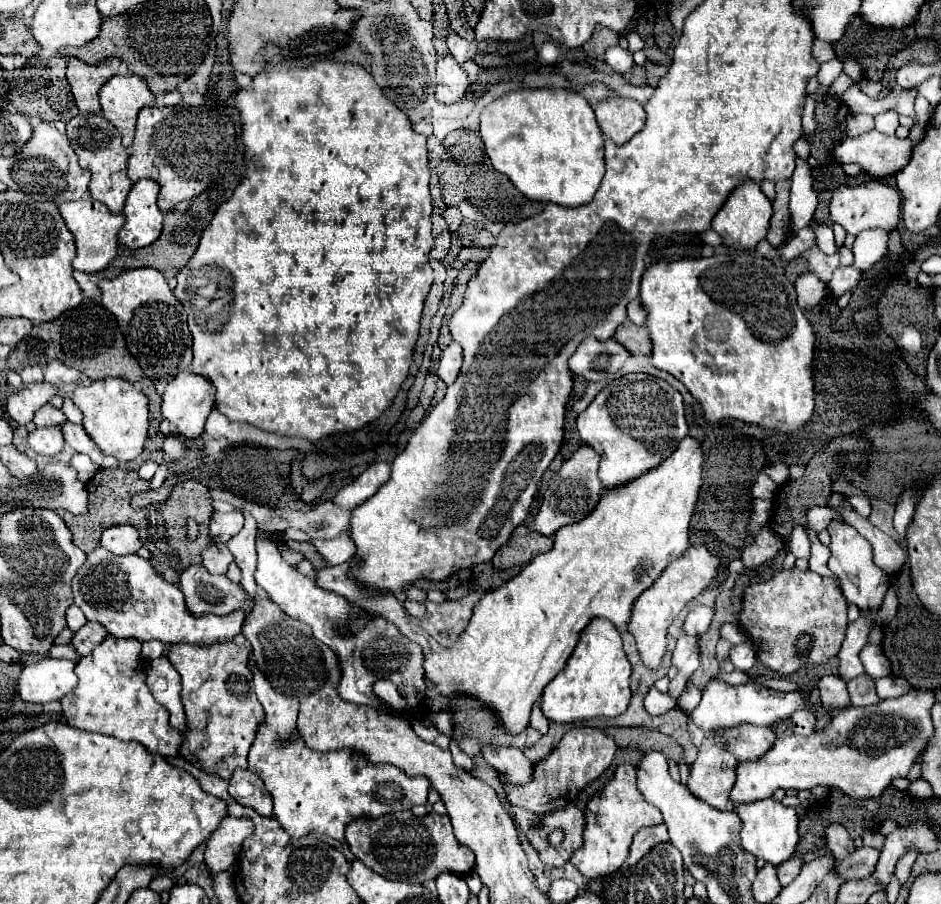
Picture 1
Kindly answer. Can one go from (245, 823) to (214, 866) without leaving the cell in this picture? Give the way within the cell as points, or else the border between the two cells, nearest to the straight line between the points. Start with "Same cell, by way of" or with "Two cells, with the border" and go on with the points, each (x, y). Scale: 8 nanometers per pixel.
Same cell, by way of (229, 838)

